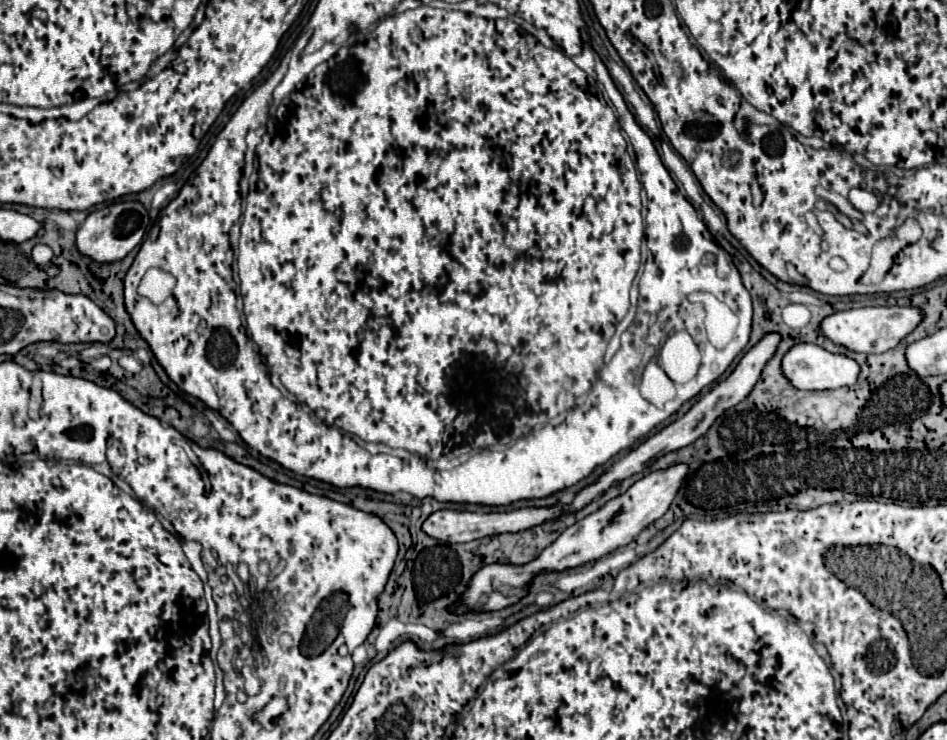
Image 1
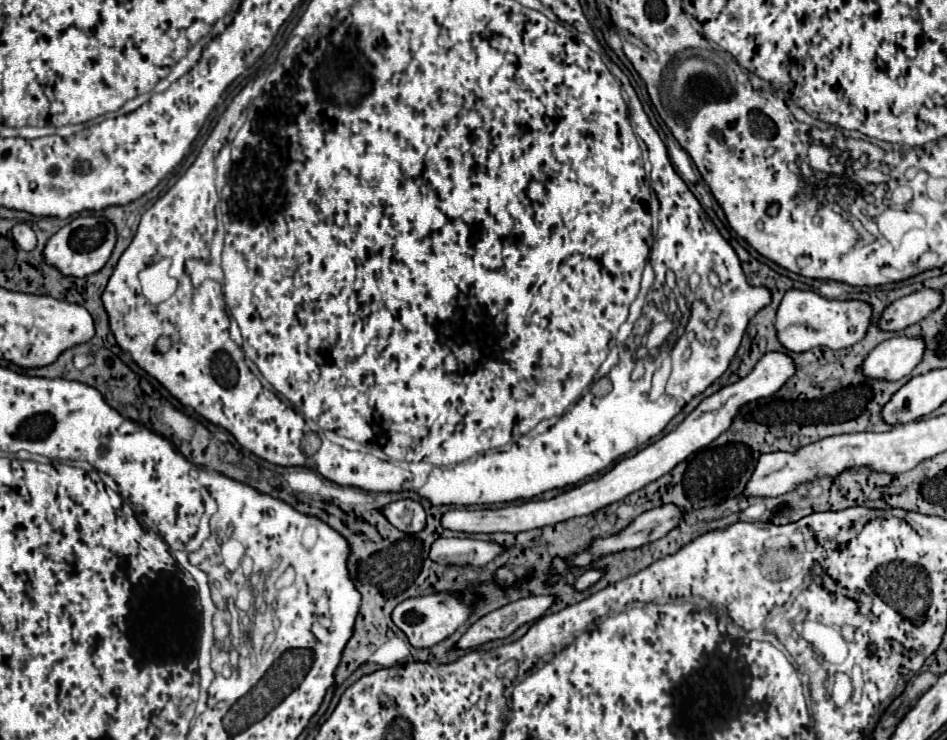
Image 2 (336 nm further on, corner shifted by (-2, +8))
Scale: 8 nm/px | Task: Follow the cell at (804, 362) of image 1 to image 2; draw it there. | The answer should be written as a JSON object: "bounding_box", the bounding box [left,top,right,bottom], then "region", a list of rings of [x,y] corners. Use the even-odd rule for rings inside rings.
{"bounding_box":[440,352,796,534],"region":[[[768,352],[764,354],[764,358],[756,364],[756,368],[746,376],[740,378],[738,382],[724,386],[722,390],[714,392],[712,396],[708,396],[706,400],[702,400],[698,404],[696,410],[692,410],[684,422],[680,426],[676,426],[670,434],[666,434],[664,438],[656,440],[654,444],[646,446],[644,450],[636,452],[630,458],[620,460],[610,472],[602,474],[600,478],[588,480],[580,486],[570,488],[568,492],[562,492],[560,496],[552,498],[552,500],[530,500],[524,504],[510,504],[504,508],[482,508],[482,510],[448,510],[442,518],[440,524],[448,530],[454,532],[464,532],[464,534],[492,534],[492,532],[522,532],[522,530],[532,530],[532,528],[542,528],[548,524],[556,524],[556,522],[564,522],[576,516],[584,516],[584,514],[592,514],[608,504],[614,504],[618,500],[622,500],[624,496],[644,488],[648,482],[654,482],[656,478],[668,474],[676,464],[680,464],[682,460],[686,460],[690,454],[702,450],[704,446],[708,446],[710,442],[714,442],[722,432],[726,432],[734,420],[734,416],[738,414],[738,410],[748,404],[754,402],[758,398],[766,398],[772,396],[780,386],[784,386],[784,382],[788,378],[792,378],[792,370],[796,370],[792,366],[792,360],[782,354],[782,352]]]}

